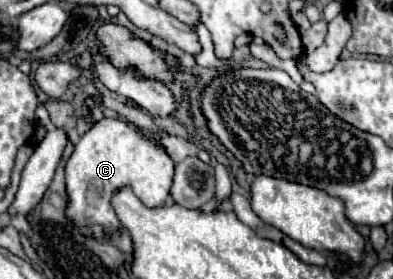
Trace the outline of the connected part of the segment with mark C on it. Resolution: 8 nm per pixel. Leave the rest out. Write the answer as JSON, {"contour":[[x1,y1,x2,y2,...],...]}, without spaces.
{"contour":[[103,117,95,121,85,135,81,135,65,165,69,193,67,217,73,221,75,229,87,235,105,237,105,229,121,229,109,203,111,195,119,187,129,185,147,207,163,205,171,189,173,165,173,159,159,141,131,129,119,117]]}

